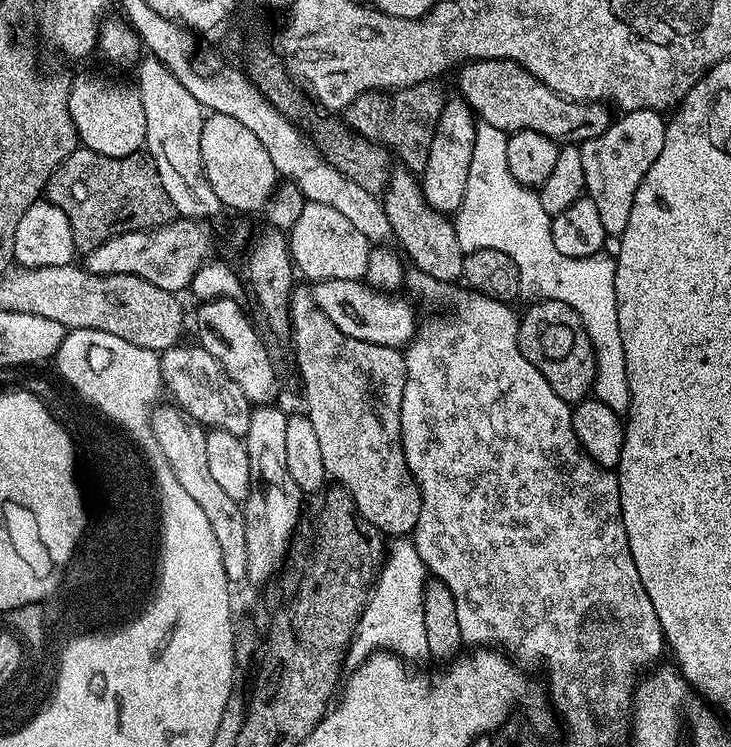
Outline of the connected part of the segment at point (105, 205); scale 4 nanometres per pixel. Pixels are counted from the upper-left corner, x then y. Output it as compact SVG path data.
M77 146L49 178L46 198L66 214L77 249L84 254L118 234L161 228L174 216L166 186L158 178L158 166L151 156L140 152L128 157L107 157Z

